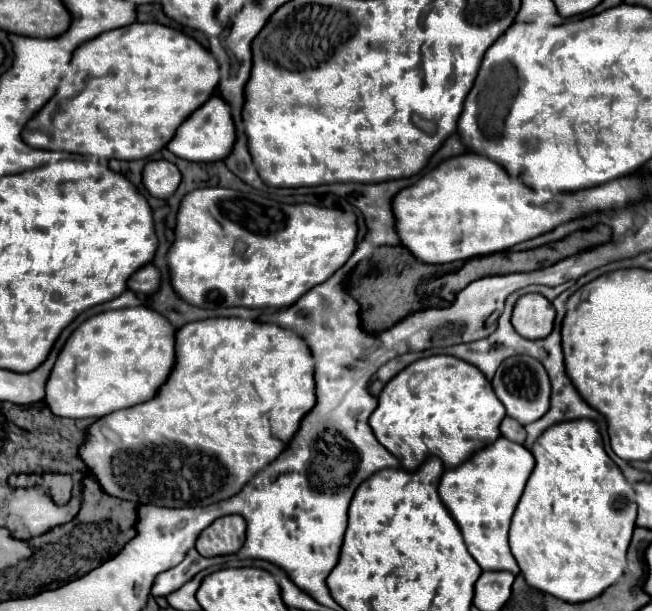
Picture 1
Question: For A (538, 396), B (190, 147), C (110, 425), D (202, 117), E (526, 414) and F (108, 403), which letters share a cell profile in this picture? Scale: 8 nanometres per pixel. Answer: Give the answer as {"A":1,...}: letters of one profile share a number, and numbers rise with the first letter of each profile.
{"A":1,"B":2,"C":3,"D":2,"E":1,"F":4}

